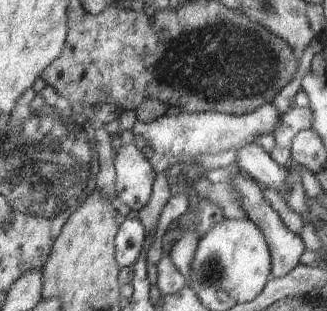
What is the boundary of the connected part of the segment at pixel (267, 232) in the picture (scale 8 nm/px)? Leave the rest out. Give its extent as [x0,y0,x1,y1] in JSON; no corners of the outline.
[228,171,305,278]

